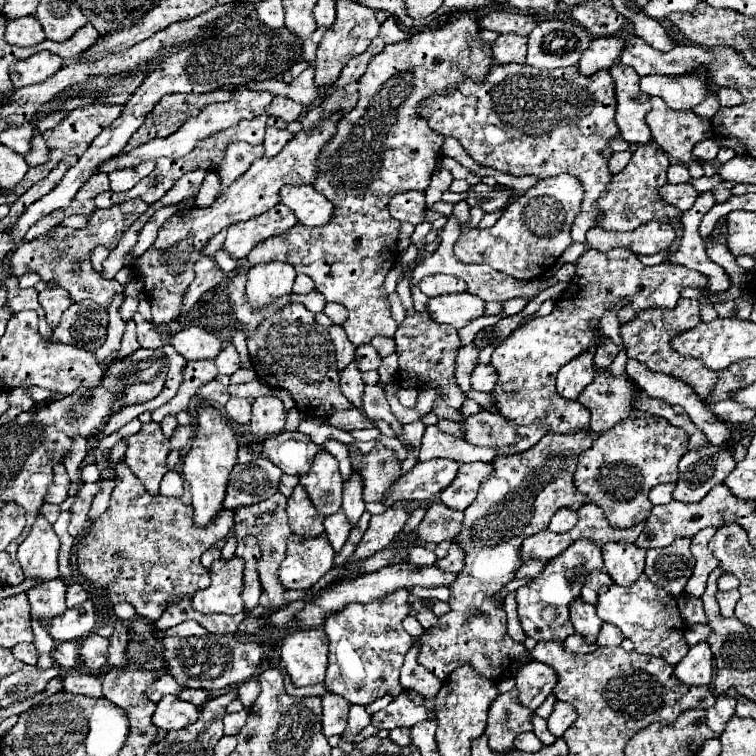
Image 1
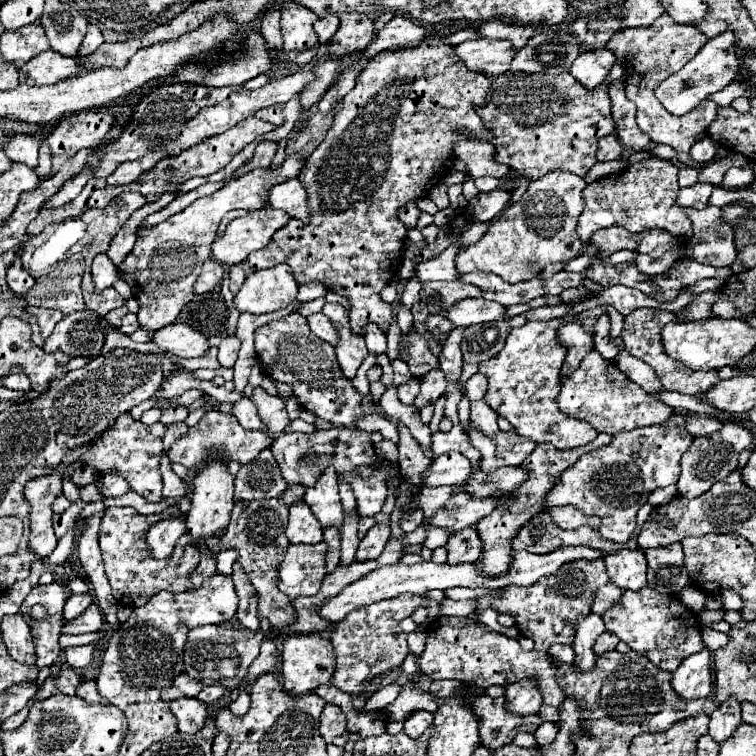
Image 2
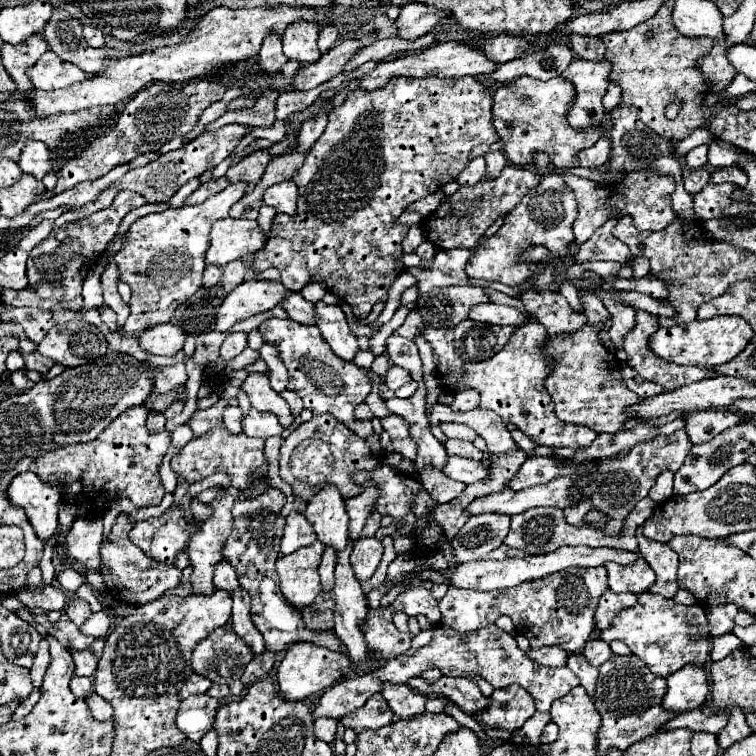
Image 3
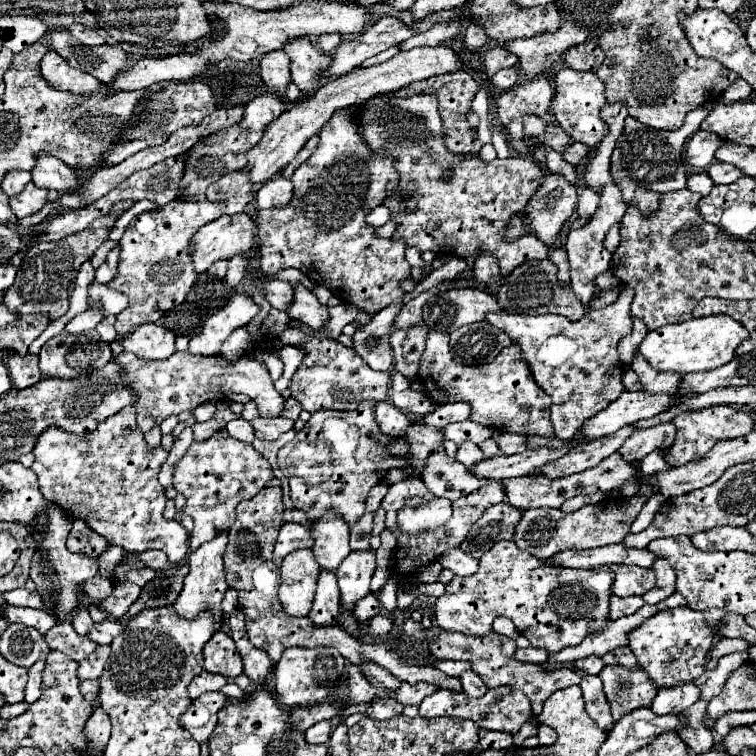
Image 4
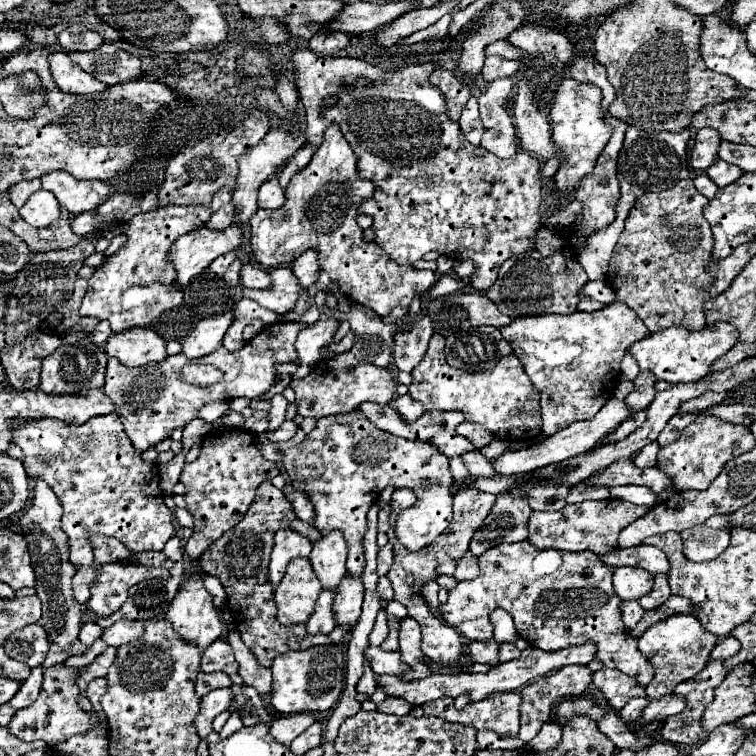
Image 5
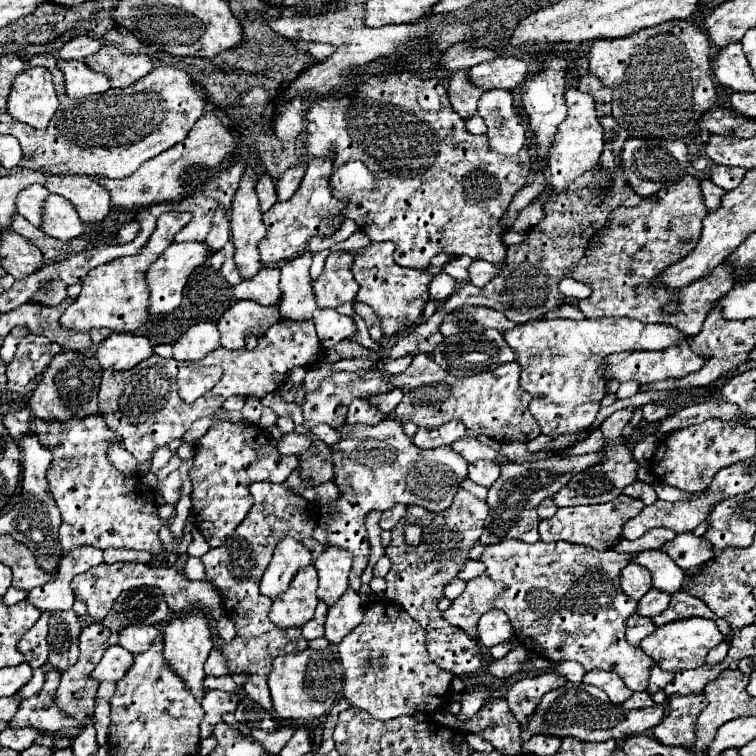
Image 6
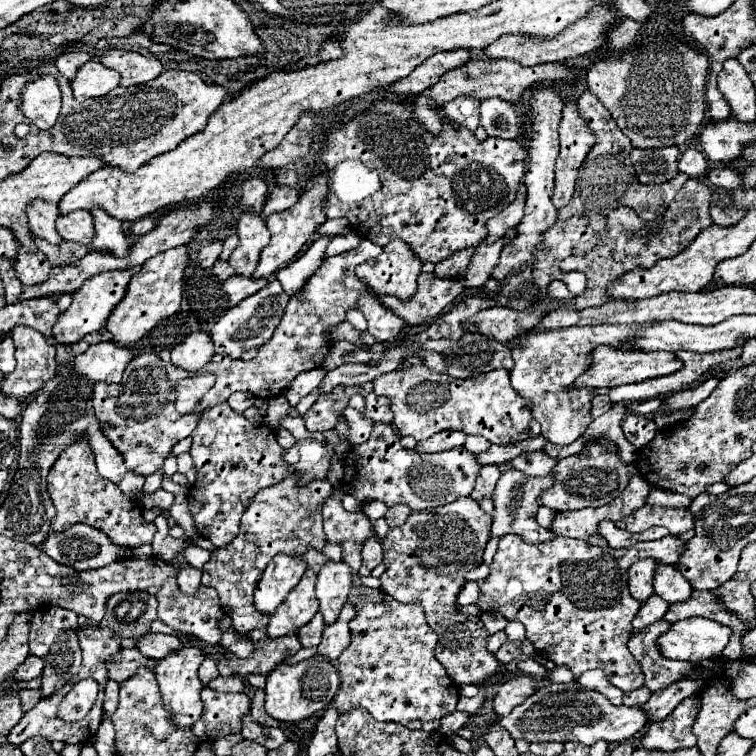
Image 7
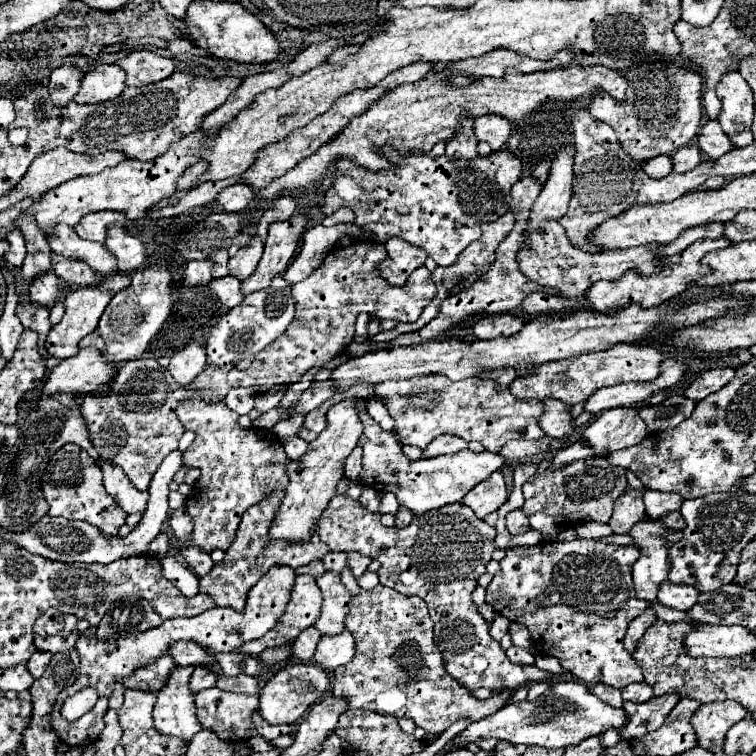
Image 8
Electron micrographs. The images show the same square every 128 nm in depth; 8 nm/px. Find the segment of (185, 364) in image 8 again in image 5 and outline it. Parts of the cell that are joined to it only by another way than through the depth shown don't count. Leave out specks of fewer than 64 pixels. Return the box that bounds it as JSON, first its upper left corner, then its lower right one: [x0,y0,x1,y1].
[182,310,234,358]

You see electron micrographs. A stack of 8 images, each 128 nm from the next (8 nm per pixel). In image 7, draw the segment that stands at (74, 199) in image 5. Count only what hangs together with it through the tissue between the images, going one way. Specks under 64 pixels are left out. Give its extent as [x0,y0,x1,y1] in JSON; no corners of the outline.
[90,208,130,254]

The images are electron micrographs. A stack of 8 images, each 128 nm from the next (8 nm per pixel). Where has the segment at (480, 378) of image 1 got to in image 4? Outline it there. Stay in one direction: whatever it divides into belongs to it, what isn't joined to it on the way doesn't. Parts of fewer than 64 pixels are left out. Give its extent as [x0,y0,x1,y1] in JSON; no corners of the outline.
[420,402,470,428]

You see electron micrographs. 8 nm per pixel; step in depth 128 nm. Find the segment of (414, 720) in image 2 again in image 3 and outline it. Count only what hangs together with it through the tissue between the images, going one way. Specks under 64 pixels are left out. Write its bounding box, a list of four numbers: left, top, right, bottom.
[382,686,426,720]

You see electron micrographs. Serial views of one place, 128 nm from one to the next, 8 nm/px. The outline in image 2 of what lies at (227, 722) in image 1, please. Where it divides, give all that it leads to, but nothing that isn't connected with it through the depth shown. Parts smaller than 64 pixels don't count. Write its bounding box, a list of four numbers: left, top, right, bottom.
[228,694,250,716]

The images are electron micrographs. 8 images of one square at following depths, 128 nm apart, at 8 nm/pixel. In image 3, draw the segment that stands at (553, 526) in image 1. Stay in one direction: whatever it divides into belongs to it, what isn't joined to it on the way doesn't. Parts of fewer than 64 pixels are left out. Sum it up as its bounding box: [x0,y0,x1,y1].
[564,502,590,526]

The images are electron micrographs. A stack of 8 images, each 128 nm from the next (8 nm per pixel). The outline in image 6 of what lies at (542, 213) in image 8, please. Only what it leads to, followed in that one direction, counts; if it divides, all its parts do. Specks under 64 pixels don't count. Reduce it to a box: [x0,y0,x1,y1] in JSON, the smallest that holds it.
[548,88,604,190]

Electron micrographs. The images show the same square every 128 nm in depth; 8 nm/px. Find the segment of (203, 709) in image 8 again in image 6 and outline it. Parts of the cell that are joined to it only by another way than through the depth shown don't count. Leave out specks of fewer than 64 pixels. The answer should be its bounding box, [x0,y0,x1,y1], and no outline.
[200,690,238,738]

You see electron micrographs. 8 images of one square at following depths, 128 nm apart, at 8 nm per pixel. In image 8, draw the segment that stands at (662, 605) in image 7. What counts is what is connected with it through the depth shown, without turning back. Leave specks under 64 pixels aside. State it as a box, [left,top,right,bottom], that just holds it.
[624,604,658,652]

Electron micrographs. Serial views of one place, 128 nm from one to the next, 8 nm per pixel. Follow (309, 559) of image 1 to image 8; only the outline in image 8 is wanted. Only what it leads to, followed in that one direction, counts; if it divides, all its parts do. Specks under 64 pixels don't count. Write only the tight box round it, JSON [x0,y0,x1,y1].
[240,574,322,656]

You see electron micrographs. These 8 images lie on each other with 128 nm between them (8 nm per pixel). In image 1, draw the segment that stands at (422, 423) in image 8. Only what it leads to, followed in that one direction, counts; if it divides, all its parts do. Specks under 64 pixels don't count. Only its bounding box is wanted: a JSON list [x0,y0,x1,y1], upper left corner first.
[492,248,708,434]

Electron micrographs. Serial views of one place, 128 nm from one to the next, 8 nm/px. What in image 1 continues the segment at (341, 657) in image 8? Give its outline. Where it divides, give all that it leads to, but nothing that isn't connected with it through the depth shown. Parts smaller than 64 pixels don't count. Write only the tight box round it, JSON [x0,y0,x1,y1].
[354,506,410,558]

